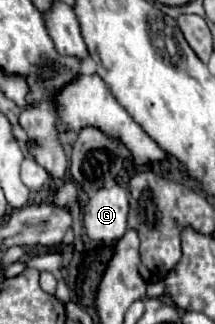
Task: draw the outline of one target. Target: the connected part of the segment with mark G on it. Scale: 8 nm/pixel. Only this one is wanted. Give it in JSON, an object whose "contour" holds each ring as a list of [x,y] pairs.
{"contour":[[[121,184],[101,188],[83,210],[87,236],[97,242],[117,242],[127,230],[129,192]]]}

